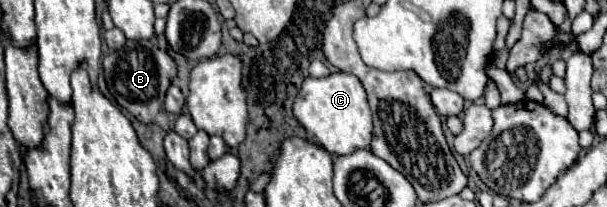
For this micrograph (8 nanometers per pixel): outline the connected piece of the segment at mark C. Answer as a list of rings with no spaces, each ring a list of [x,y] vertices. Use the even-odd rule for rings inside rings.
[[[334,72],[326,78],[306,78],[294,102],[294,116],[330,154],[352,154],[372,142],[372,114],[366,90],[352,74]]]

